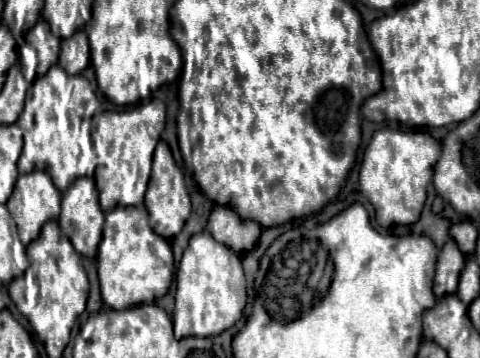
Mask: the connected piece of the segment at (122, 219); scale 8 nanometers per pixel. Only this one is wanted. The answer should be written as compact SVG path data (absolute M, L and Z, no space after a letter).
M116 207L106 213L102 243L98 247L98 277L104 305L128 309L166 295L174 275L174 257L166 239L154 235L144 207Z

